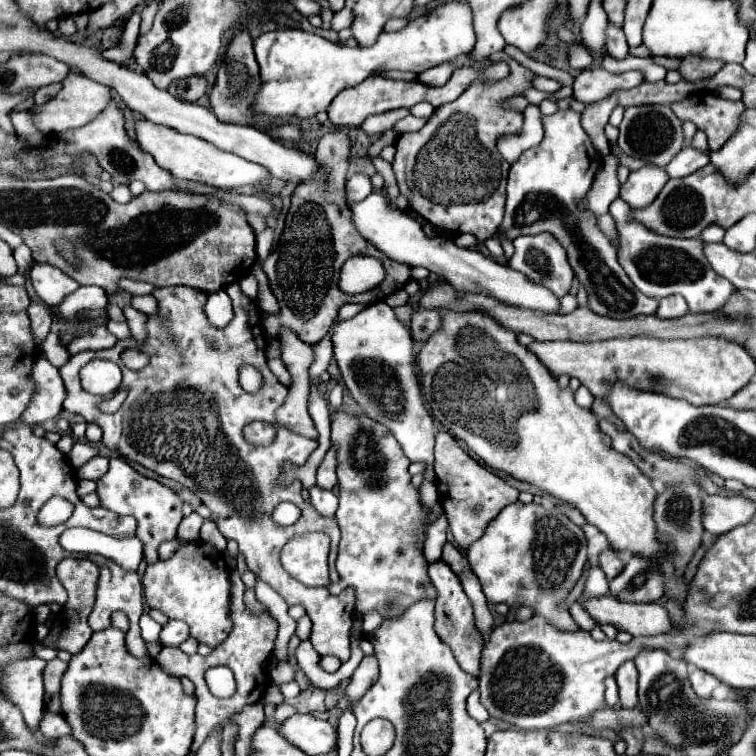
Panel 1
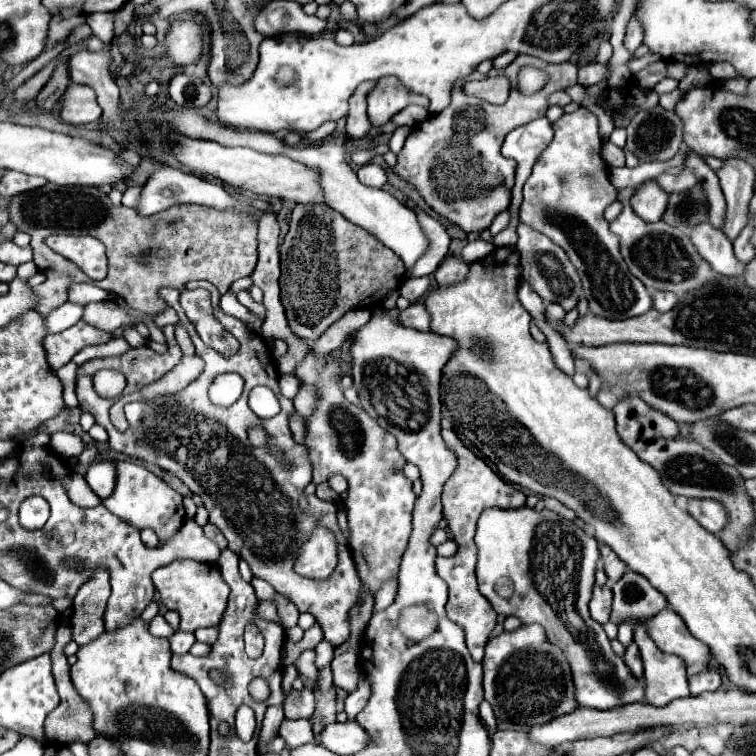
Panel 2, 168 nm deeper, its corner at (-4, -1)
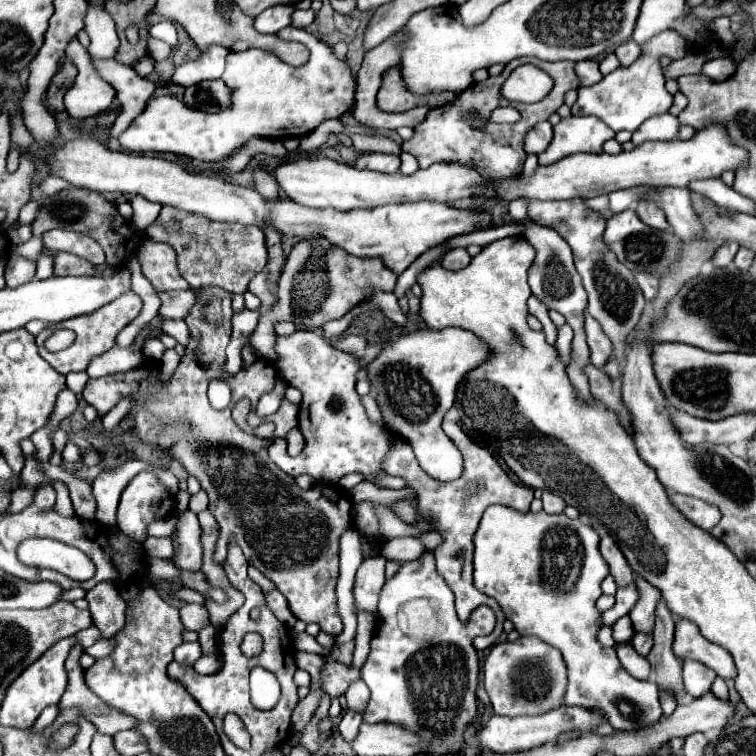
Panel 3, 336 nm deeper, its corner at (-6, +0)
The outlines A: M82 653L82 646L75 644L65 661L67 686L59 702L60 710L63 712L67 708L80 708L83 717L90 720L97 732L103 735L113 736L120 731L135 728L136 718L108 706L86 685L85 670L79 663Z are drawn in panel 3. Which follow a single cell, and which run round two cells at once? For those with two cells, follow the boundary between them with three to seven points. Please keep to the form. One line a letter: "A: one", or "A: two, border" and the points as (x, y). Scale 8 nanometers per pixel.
A: one

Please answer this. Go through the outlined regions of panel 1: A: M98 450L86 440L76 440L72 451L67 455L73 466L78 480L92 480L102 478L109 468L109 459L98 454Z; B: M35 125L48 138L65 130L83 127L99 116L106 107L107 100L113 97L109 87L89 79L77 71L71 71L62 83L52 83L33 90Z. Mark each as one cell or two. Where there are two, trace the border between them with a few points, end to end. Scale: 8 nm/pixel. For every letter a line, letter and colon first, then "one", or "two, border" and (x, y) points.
A: two, border (98, 455), (86, 460), (75, 470)
B: two, border (62, 83), (61, 88), (52, 98), (35, 106)

